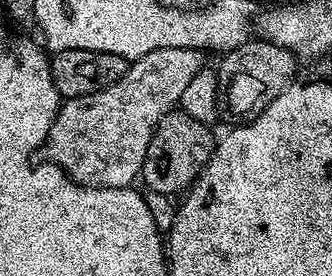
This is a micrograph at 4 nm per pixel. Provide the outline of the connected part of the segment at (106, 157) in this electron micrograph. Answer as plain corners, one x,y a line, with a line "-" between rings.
160,48
159,50
151,50
151,54
143,54
138,60
132,61
127,70
127,74
123,74
123,78
119,78
119,82
115,82
111,86
107,86
103,90
99,90
95,94
87,94
80,96
74,100
65,100
62,103
60,111
57,112
55,122
52,123
51,130
48,132
48,138
45,143
46,156
52,163
68,174
77,184
86,184
89,188
128,188
136,181
141,174
143,166
143,158
147,158
147,146
151,142
153,132
157,129
157,124
168,112
174,111
180,105
183,98
183,90
187,88
191,78
195,78
195,74
199,74
199,70
206,67
207,60
204,55
196,48

